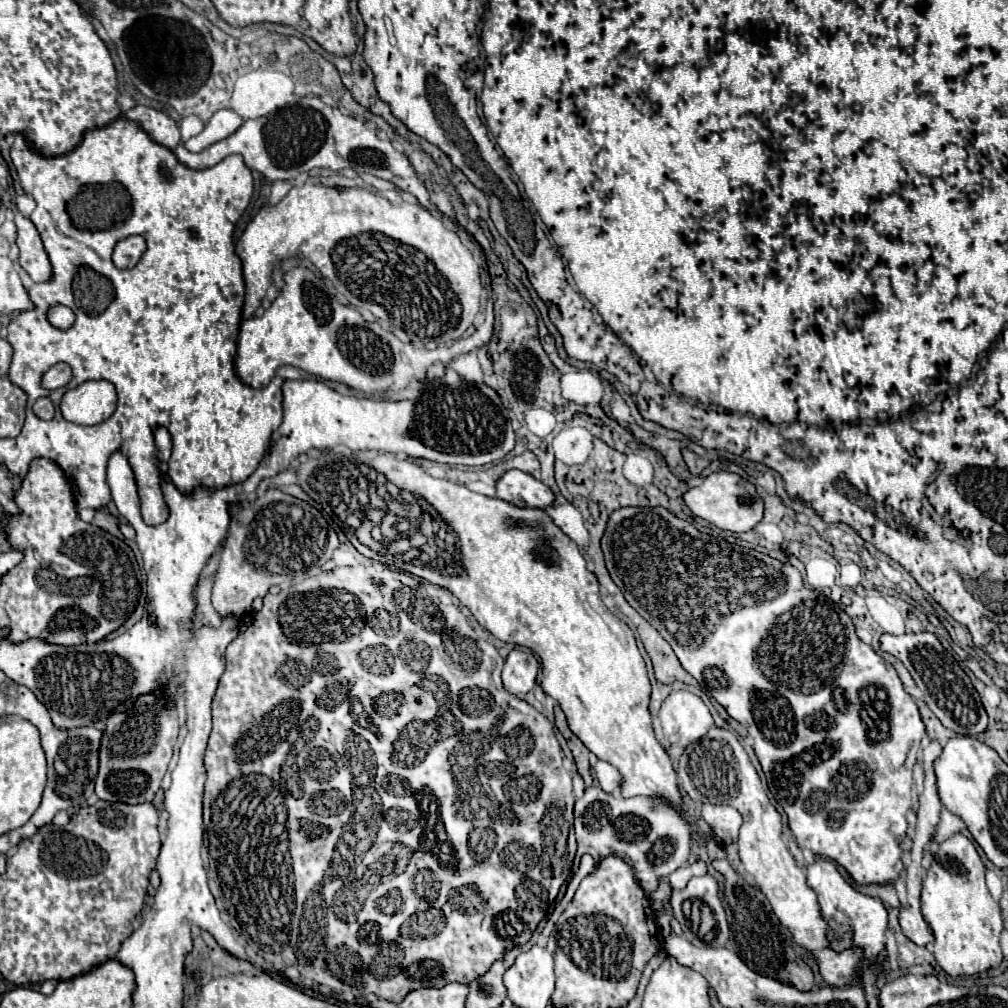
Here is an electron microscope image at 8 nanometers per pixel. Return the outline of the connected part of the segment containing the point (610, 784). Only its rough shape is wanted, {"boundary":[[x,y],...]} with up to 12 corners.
{"boundary":[[598,760],[590,766],[598,786],[620,794],[622,776],[612,764]]}

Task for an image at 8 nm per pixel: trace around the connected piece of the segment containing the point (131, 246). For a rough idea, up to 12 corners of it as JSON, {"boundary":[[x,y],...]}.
{"boundary":[[142,236],[118,242],[112,256],[116,268],[134,268],[146,250]]}

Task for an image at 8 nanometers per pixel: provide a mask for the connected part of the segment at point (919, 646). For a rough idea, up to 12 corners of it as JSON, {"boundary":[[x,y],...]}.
{"boundary":[[930,632],[882,634],[924,702],[960,736],[988,714],[966,672]]}

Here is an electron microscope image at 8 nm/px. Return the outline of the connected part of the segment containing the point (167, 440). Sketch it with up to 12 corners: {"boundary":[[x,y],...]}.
{"boundary":[[166,428],[154,430],[158,458],[167,462],[171,456],[172,439]]}

